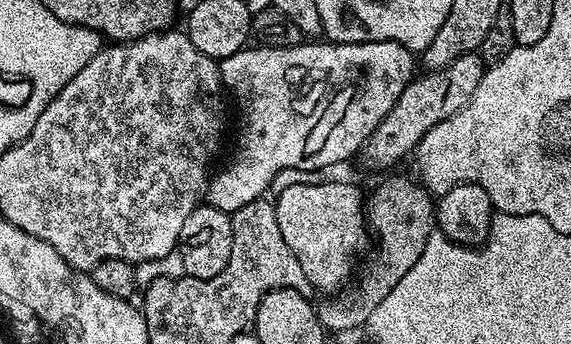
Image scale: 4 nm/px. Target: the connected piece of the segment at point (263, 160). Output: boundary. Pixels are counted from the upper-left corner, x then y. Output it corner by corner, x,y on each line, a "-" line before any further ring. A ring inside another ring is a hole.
308,40
301,45
291,46
290,48
270,48
269,46
256,44
251,48
234,52
234,56
219,59
220,81
223,89
230,95
231,101
232,98
236,101
236,106
240,109
240,135
236,138
236,155
220,171
217,169
208,179
206,191
207,205
233,215
238,208
246,208
246,204
265,197
269,193
267,191
268,185
271,187
275,183
278,172
289,170
290,168
317,170
318,168
326,168
326,164
338,164
339,162
355,159
355,154
357,157
363,151
364,144
374,132
374,128
378,128
378,124
382,124
385,116
395,108
398,96
402,96
402,92
408,87
409,82
412,81
414,77
412,69
418,66
417,59
415,62
412,58
415,58
413,51
407,50
407,48
397,42
330,42
327,40

